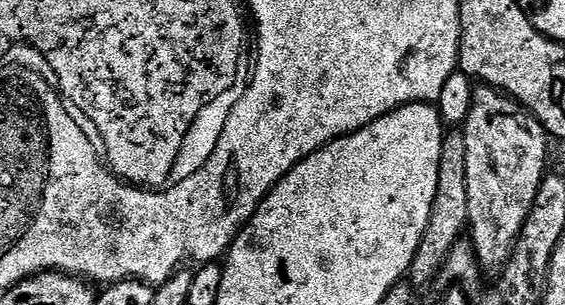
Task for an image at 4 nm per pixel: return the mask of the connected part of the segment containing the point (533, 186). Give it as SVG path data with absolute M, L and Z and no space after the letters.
M479 85L470 92L467 108L467 122L462 124L461 130L465 137L465 162L469 180L469 217L467 225L469 238L475 255L479 258L480 268L496 267L502 269L507 266L515 242L523 232L525 221L535 204L539 186L548 174L547 130L527 110L516 103L514 99L496 89L486 85Z

